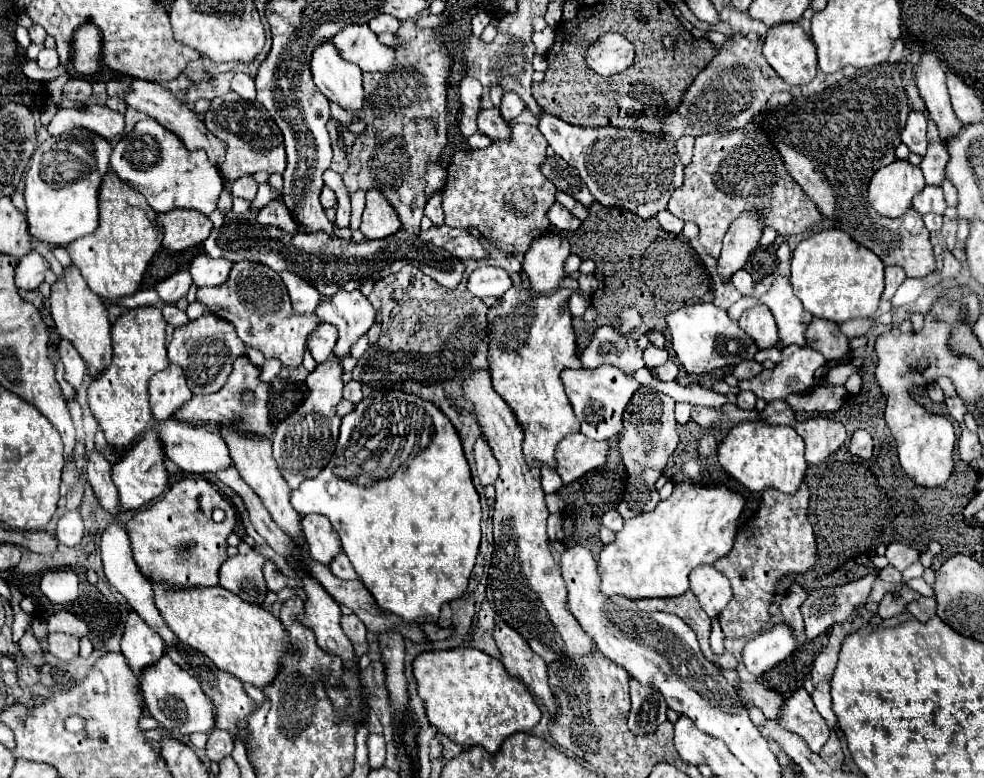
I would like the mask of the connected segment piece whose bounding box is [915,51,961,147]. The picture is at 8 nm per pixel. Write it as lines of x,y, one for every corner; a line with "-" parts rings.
923,53
917,69
915,69
915,79
919,93
927,105
929,119
935,121
939,129
939,137
943,145
947,147
949,139
961,131
961,121
953,113
947,85
945,85
945,69
941,69
939,59
933,53

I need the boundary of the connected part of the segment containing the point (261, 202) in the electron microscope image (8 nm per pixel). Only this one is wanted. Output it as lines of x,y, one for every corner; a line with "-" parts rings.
261,183
259,185
259,191
257,191
257,197
251,201
251,211
259,211
261,207
265,207
269,201
275,201
277,193
267,185
267,183

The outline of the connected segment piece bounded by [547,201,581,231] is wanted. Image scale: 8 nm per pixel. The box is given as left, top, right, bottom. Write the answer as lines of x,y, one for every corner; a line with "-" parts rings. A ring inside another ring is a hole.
557,201
549,207
547,219
549,219
559,231
575,231
575,229
581,225
581,221
579,221
577,217
573,217
573,215
571,215
563,205
559,205

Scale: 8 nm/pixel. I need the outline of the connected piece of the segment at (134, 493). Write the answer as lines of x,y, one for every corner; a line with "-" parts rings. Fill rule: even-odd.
151,427
149,433
137,445
133,445
121,461
117,461
111,467
111,479
119,493
119,509
121,511
133,511
133,509
153,501
155,497
159,497
165,491
169,473
163,465
163,457
165,457
163,447
159,447
159,441
155,439
155,427

